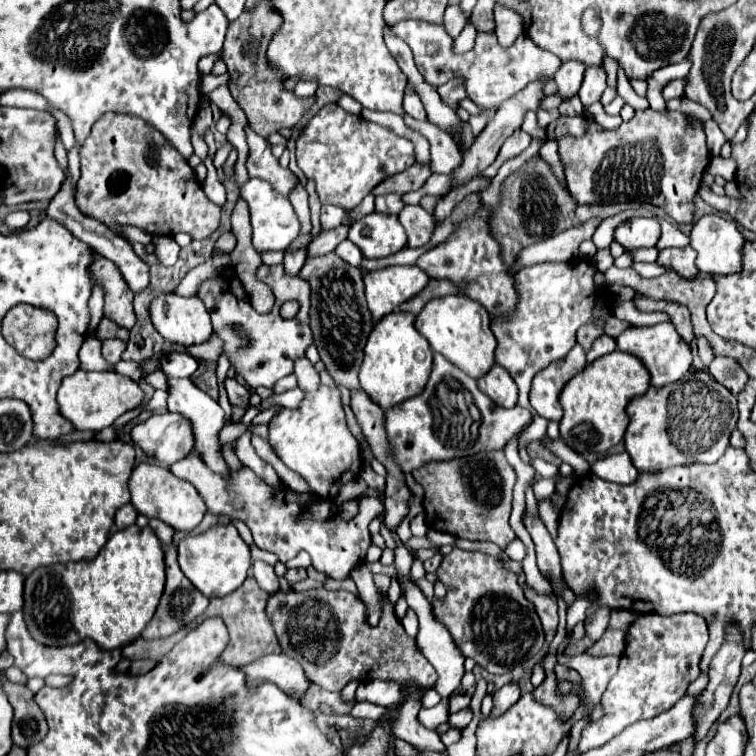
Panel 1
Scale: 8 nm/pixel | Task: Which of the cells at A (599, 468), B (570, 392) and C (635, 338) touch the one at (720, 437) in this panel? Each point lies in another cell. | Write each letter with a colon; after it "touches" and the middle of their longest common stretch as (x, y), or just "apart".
A: touches (632, 462)
B: touches (627, 411)
C: touches (672, 382)

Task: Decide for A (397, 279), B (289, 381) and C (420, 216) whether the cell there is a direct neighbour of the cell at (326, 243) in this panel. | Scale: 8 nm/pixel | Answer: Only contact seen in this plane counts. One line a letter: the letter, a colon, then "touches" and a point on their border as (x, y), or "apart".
A: apart
B: apart
C: apart

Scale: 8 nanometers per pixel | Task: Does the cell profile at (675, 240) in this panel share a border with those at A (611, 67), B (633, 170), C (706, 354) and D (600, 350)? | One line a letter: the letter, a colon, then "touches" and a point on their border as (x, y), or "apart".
A: apart
B: touches (674, 222)
C: apart
D: apart

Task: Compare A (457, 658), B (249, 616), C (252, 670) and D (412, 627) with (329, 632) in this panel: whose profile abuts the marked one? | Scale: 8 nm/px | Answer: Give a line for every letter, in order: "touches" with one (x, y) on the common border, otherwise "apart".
A: touches (428, 661)
B: touches (272, 625)
C: touches (300, 665)
D: touches (405, 631)

